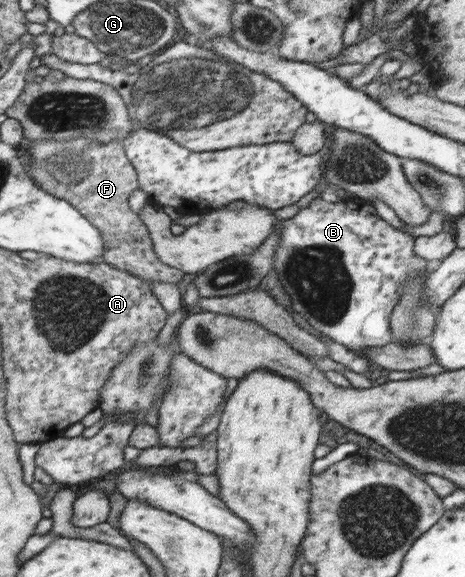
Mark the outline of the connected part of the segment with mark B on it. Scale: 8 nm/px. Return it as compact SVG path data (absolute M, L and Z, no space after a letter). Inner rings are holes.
M318 195L304 207L300 209L294 217L291 219L286 219L286 221L281 221L282 227L280 227L280 241L278 241L278 247L273 254L272 270L276 273L278 278L278 283L282 286L282 289L288 294L290 298L290 305L292 311L296 311L298 315L304 318L304 321L320 331L323 335L327 336L332 340L346 349L352 351L354 355L358 355L367 359L366 349L378 349L380 347L386 346L391 342L390 335L390 317L391 309L395 307L396 302L399 300L399 295L403 292L403 289L408 287L408 281L412 281L414 277L420 277L424 275L430 269L431 263L421 257L418 257L414 253L414 239L410 235L406 235L406 232L402 233L396 231L386 225L380 217L375 212L375 209L369 202L360 200L360 198L355 197L353 199L338 200L336 203L326 203L322 201L322 198Z

